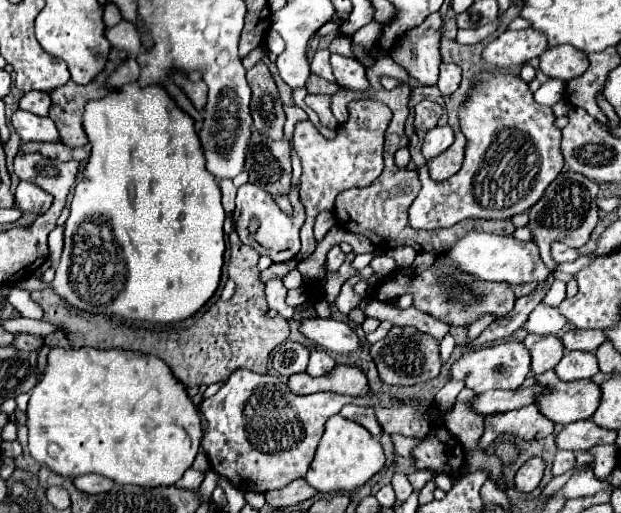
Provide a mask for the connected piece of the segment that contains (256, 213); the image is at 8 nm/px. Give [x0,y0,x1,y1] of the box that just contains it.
[233,184,305,262]

